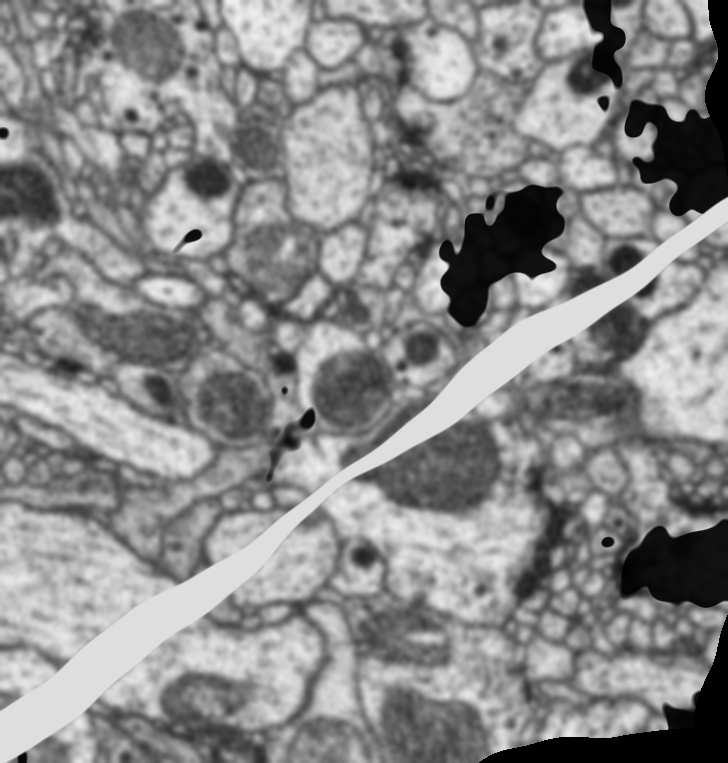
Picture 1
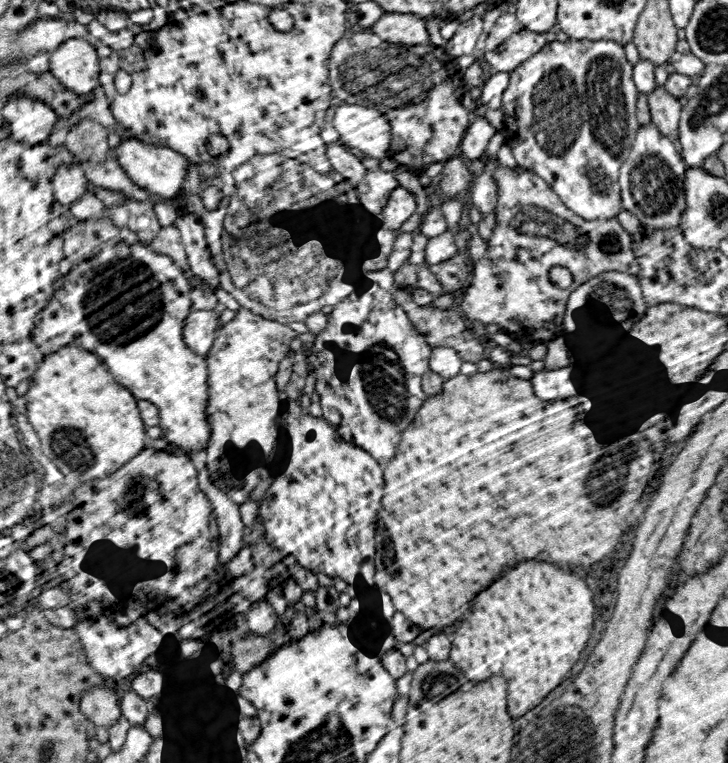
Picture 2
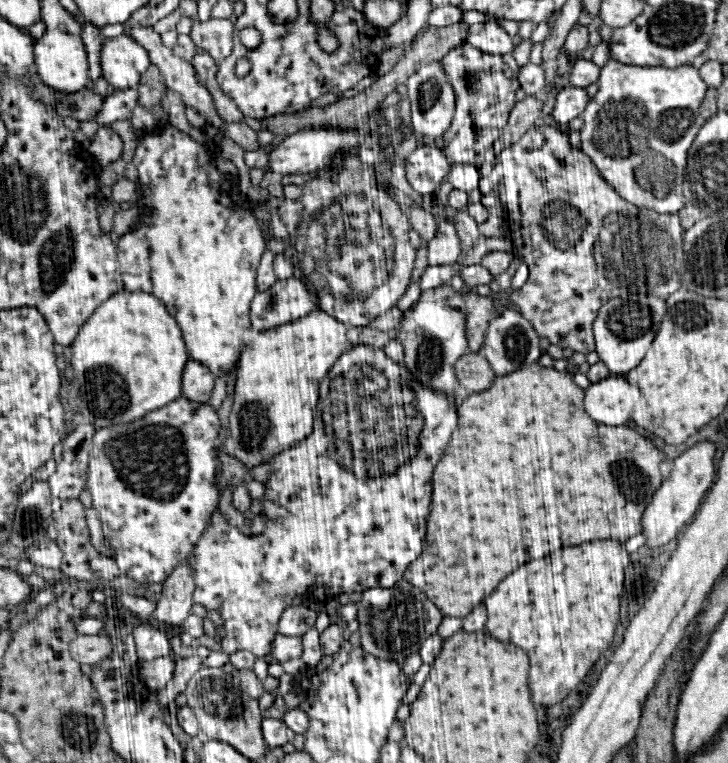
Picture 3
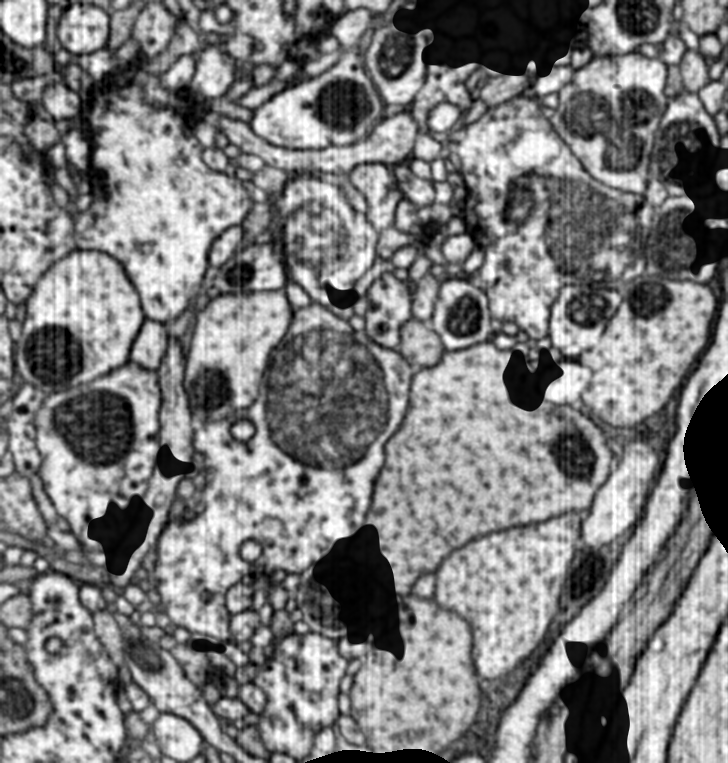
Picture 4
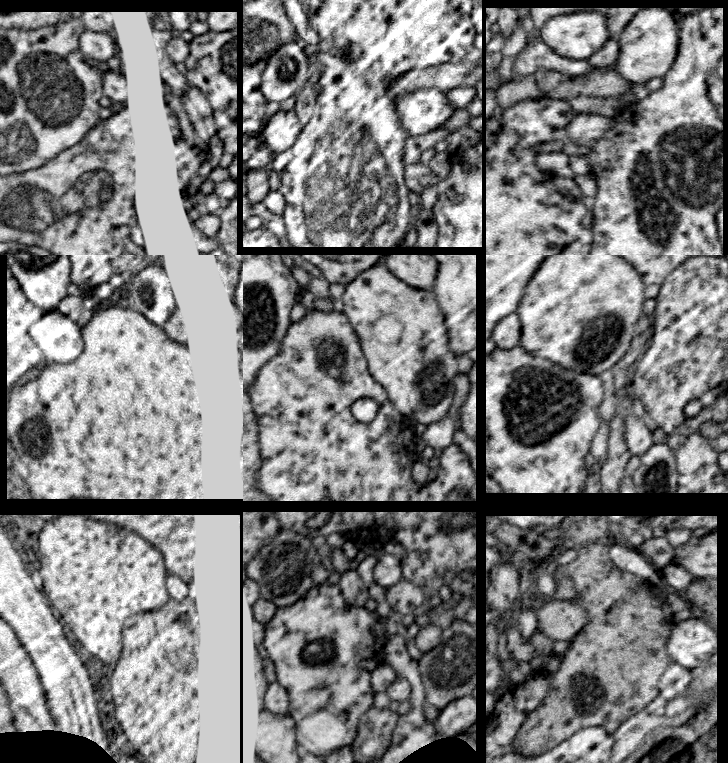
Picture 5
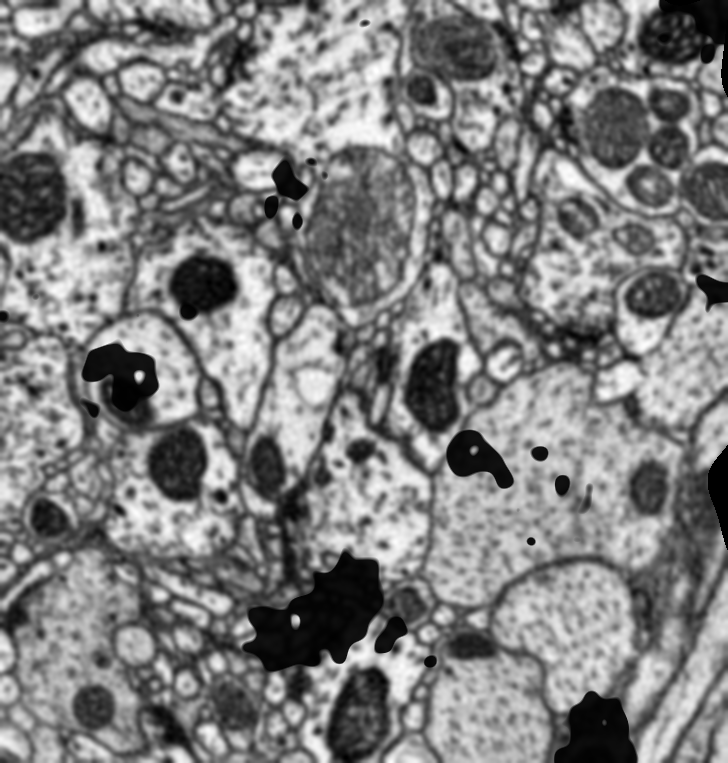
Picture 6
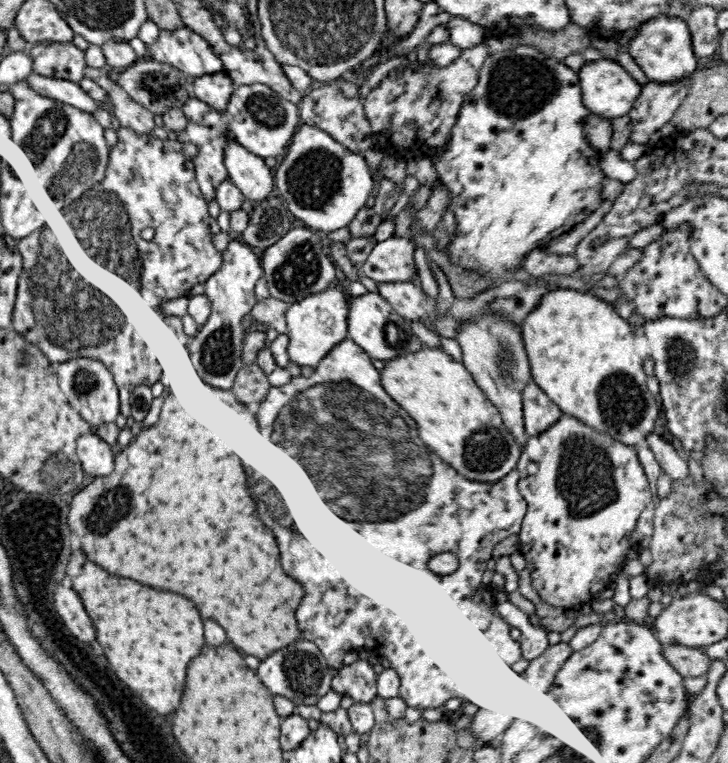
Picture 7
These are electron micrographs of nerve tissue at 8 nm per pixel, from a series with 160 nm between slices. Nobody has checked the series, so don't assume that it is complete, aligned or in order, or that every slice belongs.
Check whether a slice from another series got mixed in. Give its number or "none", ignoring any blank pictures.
1

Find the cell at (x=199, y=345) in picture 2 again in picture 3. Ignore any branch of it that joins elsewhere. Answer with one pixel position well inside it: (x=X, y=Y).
(x=289, y=300)

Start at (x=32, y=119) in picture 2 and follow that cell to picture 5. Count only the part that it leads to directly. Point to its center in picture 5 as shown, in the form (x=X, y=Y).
(x=647, y=46)

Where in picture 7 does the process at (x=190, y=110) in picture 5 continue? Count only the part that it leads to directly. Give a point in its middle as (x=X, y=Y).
(x=130, y=115)

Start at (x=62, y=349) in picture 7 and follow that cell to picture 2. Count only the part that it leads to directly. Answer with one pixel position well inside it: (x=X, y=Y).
(x=536, y=230)

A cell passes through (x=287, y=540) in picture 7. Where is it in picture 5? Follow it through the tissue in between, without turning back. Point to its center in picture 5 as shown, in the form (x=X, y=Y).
(x=311, y=449)

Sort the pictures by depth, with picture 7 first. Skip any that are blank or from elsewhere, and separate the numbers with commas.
7, 4, 3, 5, 6, 2

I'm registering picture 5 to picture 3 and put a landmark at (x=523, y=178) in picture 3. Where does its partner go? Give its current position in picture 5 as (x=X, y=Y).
(x=185, y=149)

